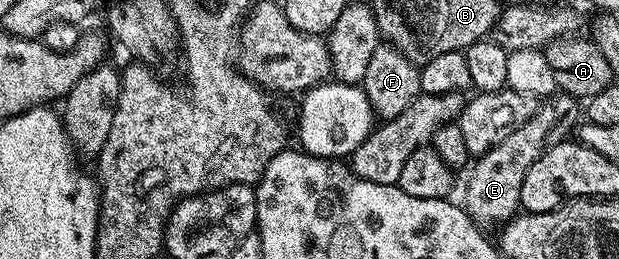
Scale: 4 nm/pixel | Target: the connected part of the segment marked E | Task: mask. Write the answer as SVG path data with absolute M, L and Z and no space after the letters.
M558 91L542 99L538 103L536 114L527 118L523 126L511 130L507 138L499 140L494 148L488 148L482 156L476 157L472 165L473 173L469 176L469 185L465 188L465 200L463 199L463 207L474 224L503 226L518 215L521 208L521 187L527 170L531 170L531 166L542 156L546 148L564 144L570 139L571 133L579 124L577 112L579 116L578 97Z

